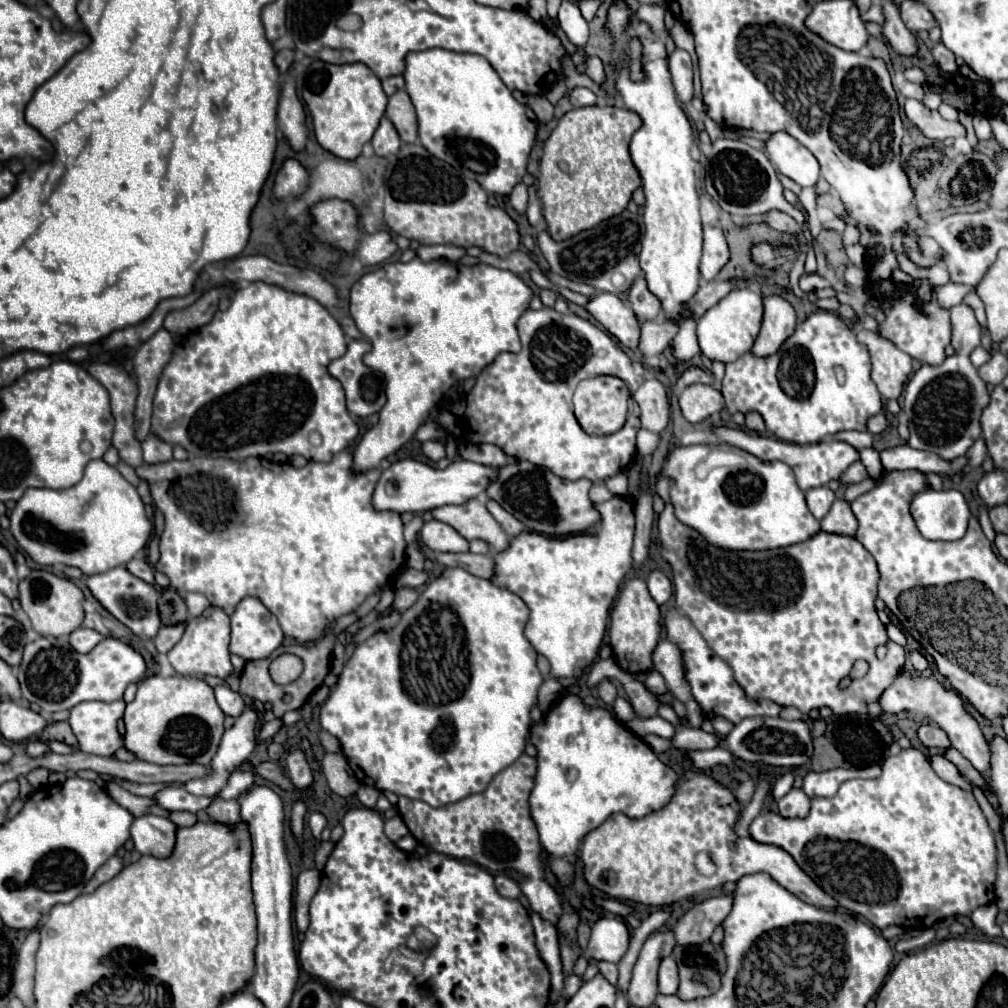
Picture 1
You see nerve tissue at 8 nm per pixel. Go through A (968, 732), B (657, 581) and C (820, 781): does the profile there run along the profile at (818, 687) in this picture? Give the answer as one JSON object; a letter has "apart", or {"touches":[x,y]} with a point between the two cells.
{"A":{"touches":[888,687]},"B":{"touches":[672,590]},"C":"apart"}

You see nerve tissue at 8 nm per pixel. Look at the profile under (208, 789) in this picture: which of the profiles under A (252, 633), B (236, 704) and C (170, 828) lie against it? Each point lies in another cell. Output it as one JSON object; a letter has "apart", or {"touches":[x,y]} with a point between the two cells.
{"A":"apart","B":{"touches":[243,712]},"C":"apart"}

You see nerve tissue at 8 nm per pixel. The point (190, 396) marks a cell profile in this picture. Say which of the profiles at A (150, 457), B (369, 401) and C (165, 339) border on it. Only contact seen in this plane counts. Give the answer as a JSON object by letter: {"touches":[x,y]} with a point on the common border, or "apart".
{"A":{"touches":[161,439]},"B":{"touches":[339,381]},"C":{"touches":[156,385]}}

